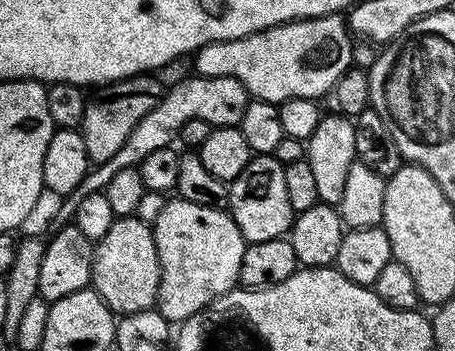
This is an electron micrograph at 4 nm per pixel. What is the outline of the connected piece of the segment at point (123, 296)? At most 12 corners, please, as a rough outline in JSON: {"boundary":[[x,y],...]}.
{"boundary":[[115,217],[94,242],[93,290],[121,316],[158,301],[151,223]]}

